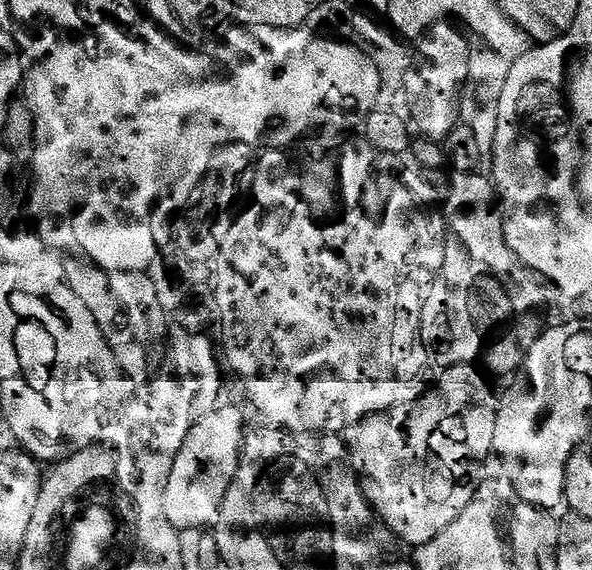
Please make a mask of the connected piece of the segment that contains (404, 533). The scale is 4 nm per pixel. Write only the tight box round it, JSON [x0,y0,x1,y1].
[346,365,501,548]

